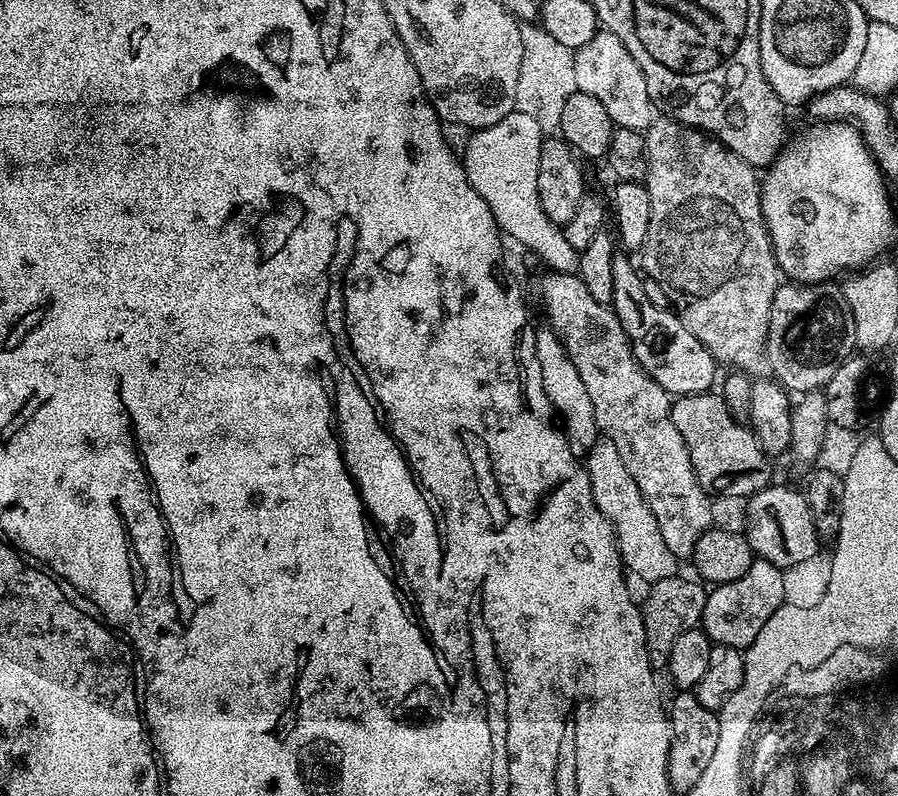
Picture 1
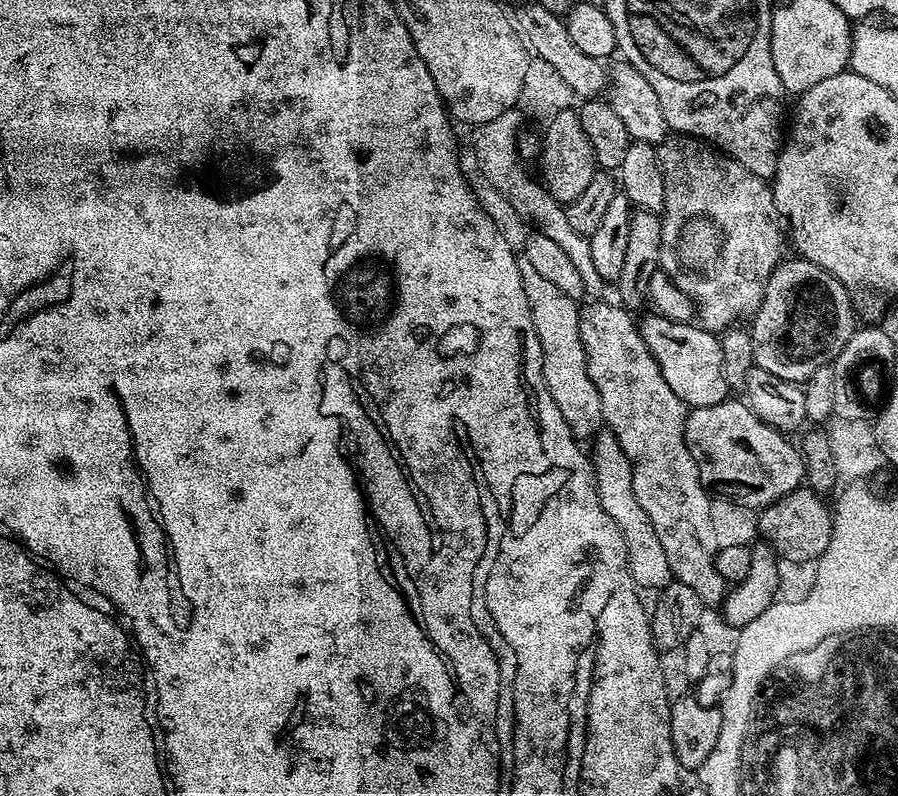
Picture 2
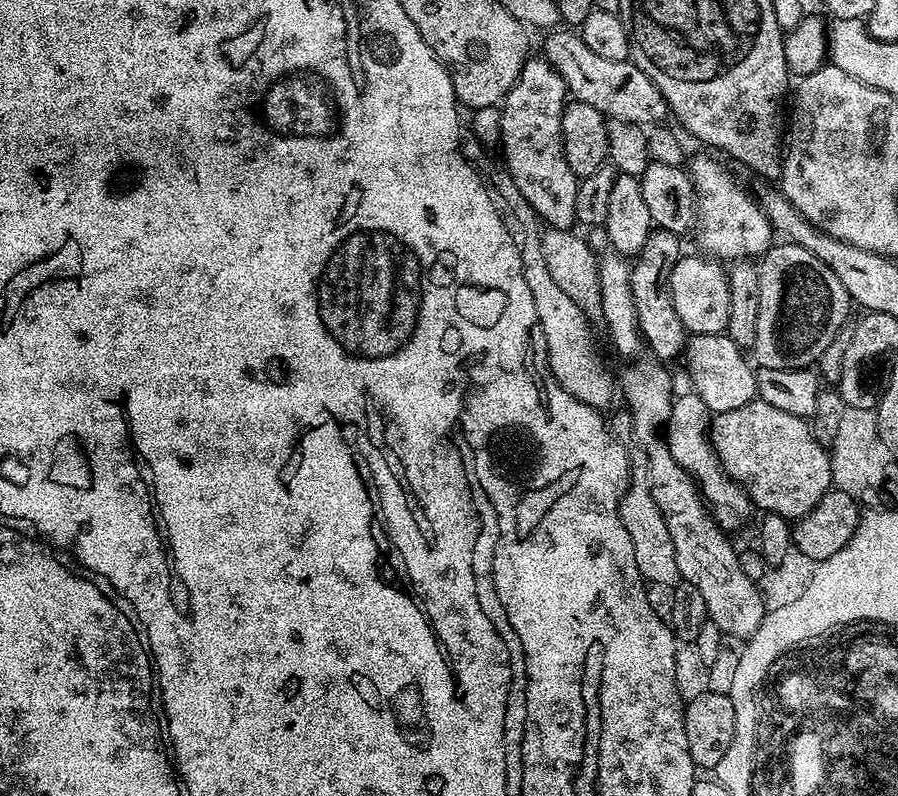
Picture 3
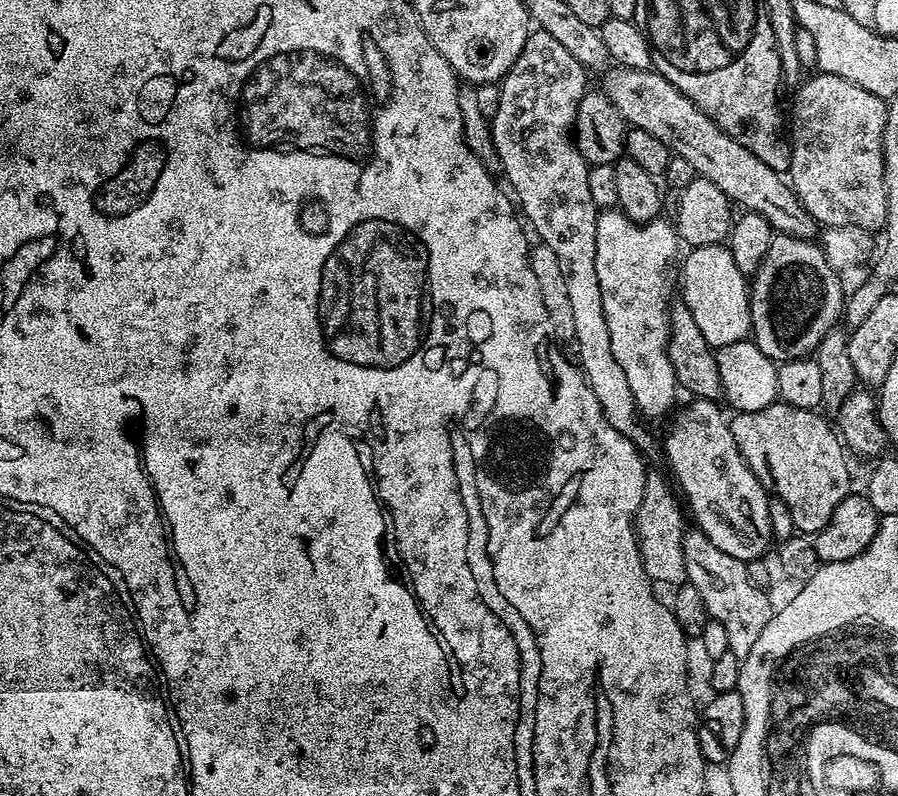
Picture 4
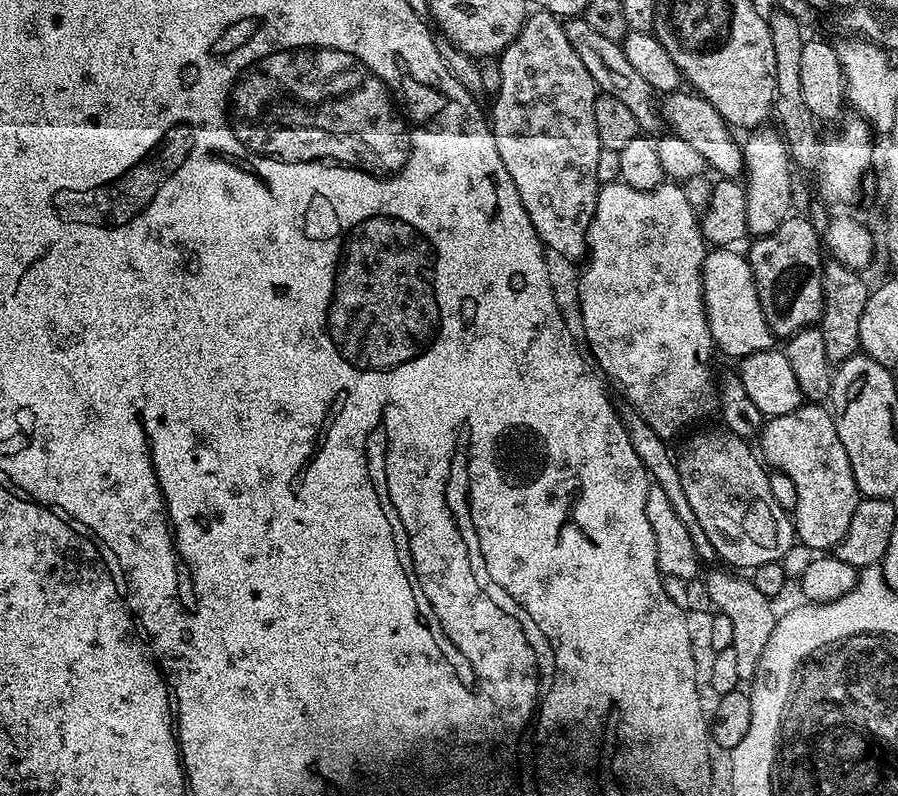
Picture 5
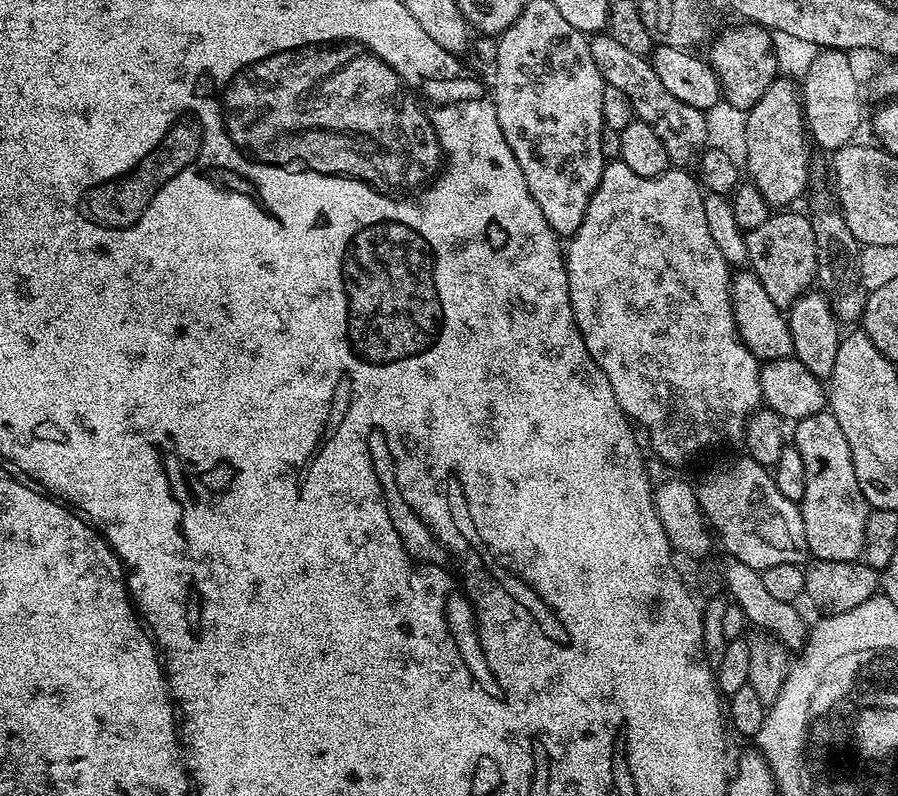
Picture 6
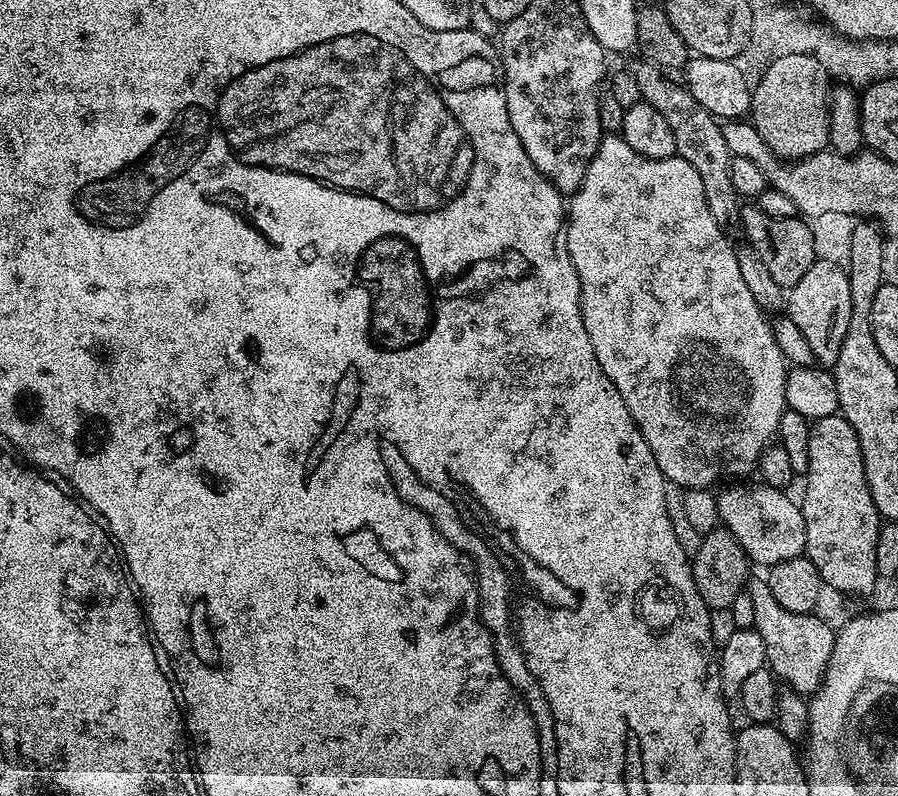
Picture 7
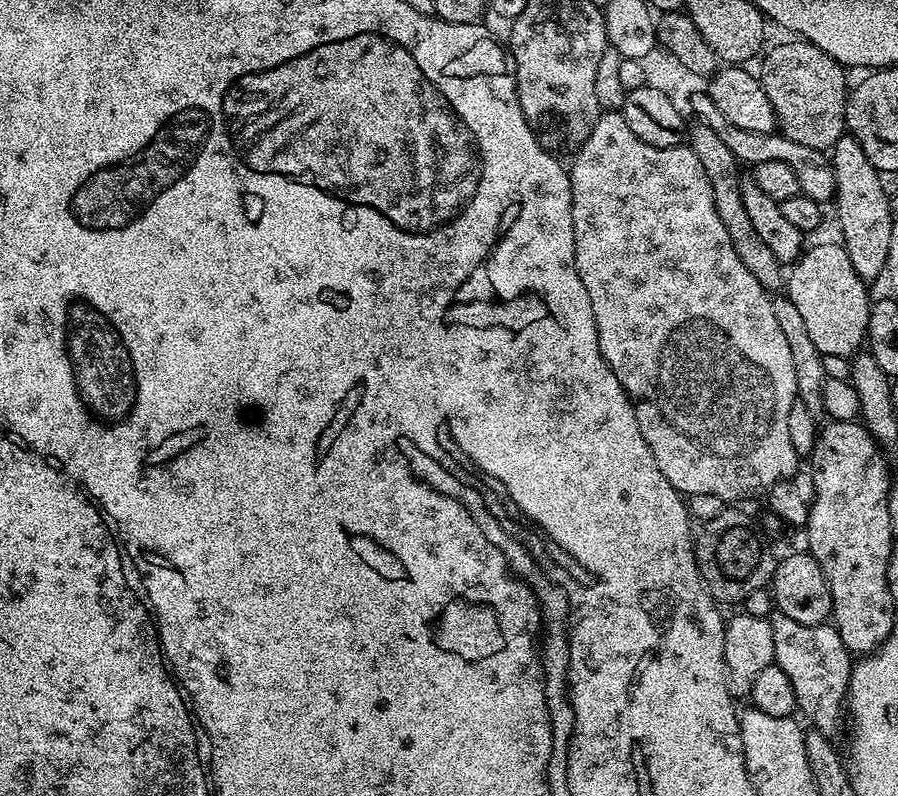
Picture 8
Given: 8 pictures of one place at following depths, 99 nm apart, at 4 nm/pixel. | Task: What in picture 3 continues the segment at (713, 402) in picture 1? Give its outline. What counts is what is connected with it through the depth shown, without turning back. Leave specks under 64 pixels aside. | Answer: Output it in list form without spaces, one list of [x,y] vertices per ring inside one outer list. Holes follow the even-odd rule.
[[[758,398],[751,400],[746,406],[738,406],[738,410],[715,413],[711,417],[710,443],[725,475],[739,484],[751,503],[757,509],[760,507],[761,513],[773,512],[789,522],[801,520],[820,504],[821,498],[833,487],[829,449],[815,440],[811,433],[811,423],[805,417],[785,414],[783,410]]]

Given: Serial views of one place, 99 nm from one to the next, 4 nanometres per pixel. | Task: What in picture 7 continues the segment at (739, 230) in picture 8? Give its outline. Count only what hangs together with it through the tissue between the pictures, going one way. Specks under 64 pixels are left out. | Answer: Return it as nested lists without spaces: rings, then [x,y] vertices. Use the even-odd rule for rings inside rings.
[[[648,62],[640,63],[634,75],[643,103],[654,106],[670,125],[676,143],[676,155],[690,162],[694,170],[702,178],[702,190],[706,190],[706,206],[710,206],[710,214],[721,226],[735,221],[742,207],[741,197],[737,196],[732,181],[732,156],[726,146],[726,138],[721,123],[708,112],[704,106],[695,102],[688,89],[681,83],[672,84],[655,65]]]

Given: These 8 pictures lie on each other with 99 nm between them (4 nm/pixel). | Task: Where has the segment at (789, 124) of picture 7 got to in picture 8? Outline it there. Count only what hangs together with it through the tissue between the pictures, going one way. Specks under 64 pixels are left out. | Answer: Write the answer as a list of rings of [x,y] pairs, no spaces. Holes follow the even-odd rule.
[[[788,38],[785,44],[770,48],[759,61],[758,79],[762,90],[766,90],[766,98],[770,98],[770,106],[774,106],[780,135],[790,138],[790,142],[798,142],[798,146],[810,146],[827,153],[844,128],[850,88],[849,81],[844,81],[844,65],[818,50],[818,46],[799,38]]]

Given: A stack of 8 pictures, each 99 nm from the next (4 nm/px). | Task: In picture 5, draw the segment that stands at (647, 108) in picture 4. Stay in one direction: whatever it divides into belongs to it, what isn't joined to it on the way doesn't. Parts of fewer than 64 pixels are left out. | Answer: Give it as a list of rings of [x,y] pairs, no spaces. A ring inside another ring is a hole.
[[[677,90],[667,93],[663,97],[664,105],[659,105],[658,111],[663,117],[663,123],[678,137],[686,138],[686,142],[690,142],[690,146],[694,146],[694,150],[698,150],[698,154],[702,154],[705,165],[709,169],[712,168],[724,178],[736,178],[744,172],[744,150],[732,135],[733,129],[727,122],[720,117],[718,110],[714,110],[714,106],[710,106],[710,102],[702,95],[695,91]]]

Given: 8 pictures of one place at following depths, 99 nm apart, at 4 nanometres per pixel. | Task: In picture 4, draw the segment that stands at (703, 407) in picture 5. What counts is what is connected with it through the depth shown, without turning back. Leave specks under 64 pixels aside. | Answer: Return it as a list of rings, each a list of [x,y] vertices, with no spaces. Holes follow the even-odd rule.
[[[604,210],[596,217],[596,269],[598,270],[598,286],[602,290],[602,310],[606,314],[606,330],[610,330],[610,350],[614,350],[614,358],[618,358],[618,366],[622,366],[622,370],[626,373],[626,382],[630,382],[630,394],[634,394],[634,402],[638,409],[639,415],[644,418],[648,416],[664,416],[673,411],[672,403],[676,400],[676,392],[678,393],[678,385],[676,383],[676,375],[674,374],[674,366],[670,366],[670,358],[668,357],[668,309],[670,301],[668,301],[668,267],[676,260],[676,255],[682,249],[682,241],[676,234],[676,225],[671,219],[657,218],[647,220],[644,224],[636,224],[619,210]]]

